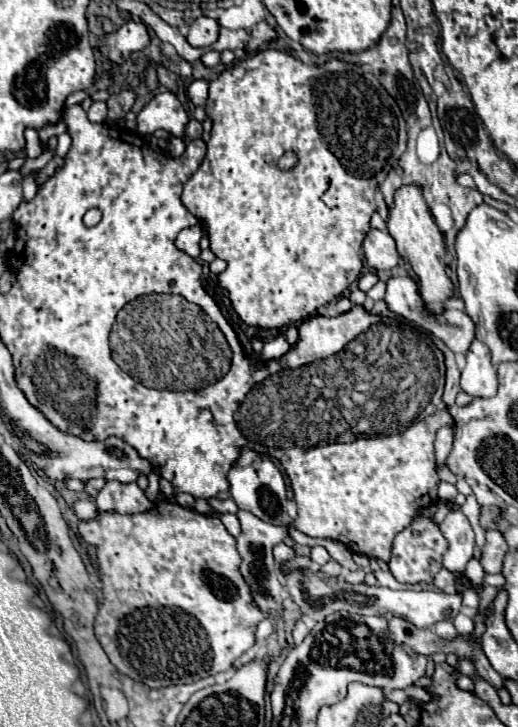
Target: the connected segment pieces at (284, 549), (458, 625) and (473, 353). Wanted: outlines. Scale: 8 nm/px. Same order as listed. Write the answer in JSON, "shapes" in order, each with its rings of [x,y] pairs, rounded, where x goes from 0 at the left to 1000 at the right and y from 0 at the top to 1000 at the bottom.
{"shapes":[[[[539,746],[527,751],[527,765],[535,773],[550,773],[550,770],[558,770],[558,765],[569,765],[569,759],[550,746]]],[[[890,843],[878,849],[875,858],[886,873],[907,873],[917,864],[913,853]]],[[[913,468],[902,481],[902,503],[890,509],[890,536],[913,547],[948,547],[959,542],[959,512],[944,495],[944,479]]]]}

